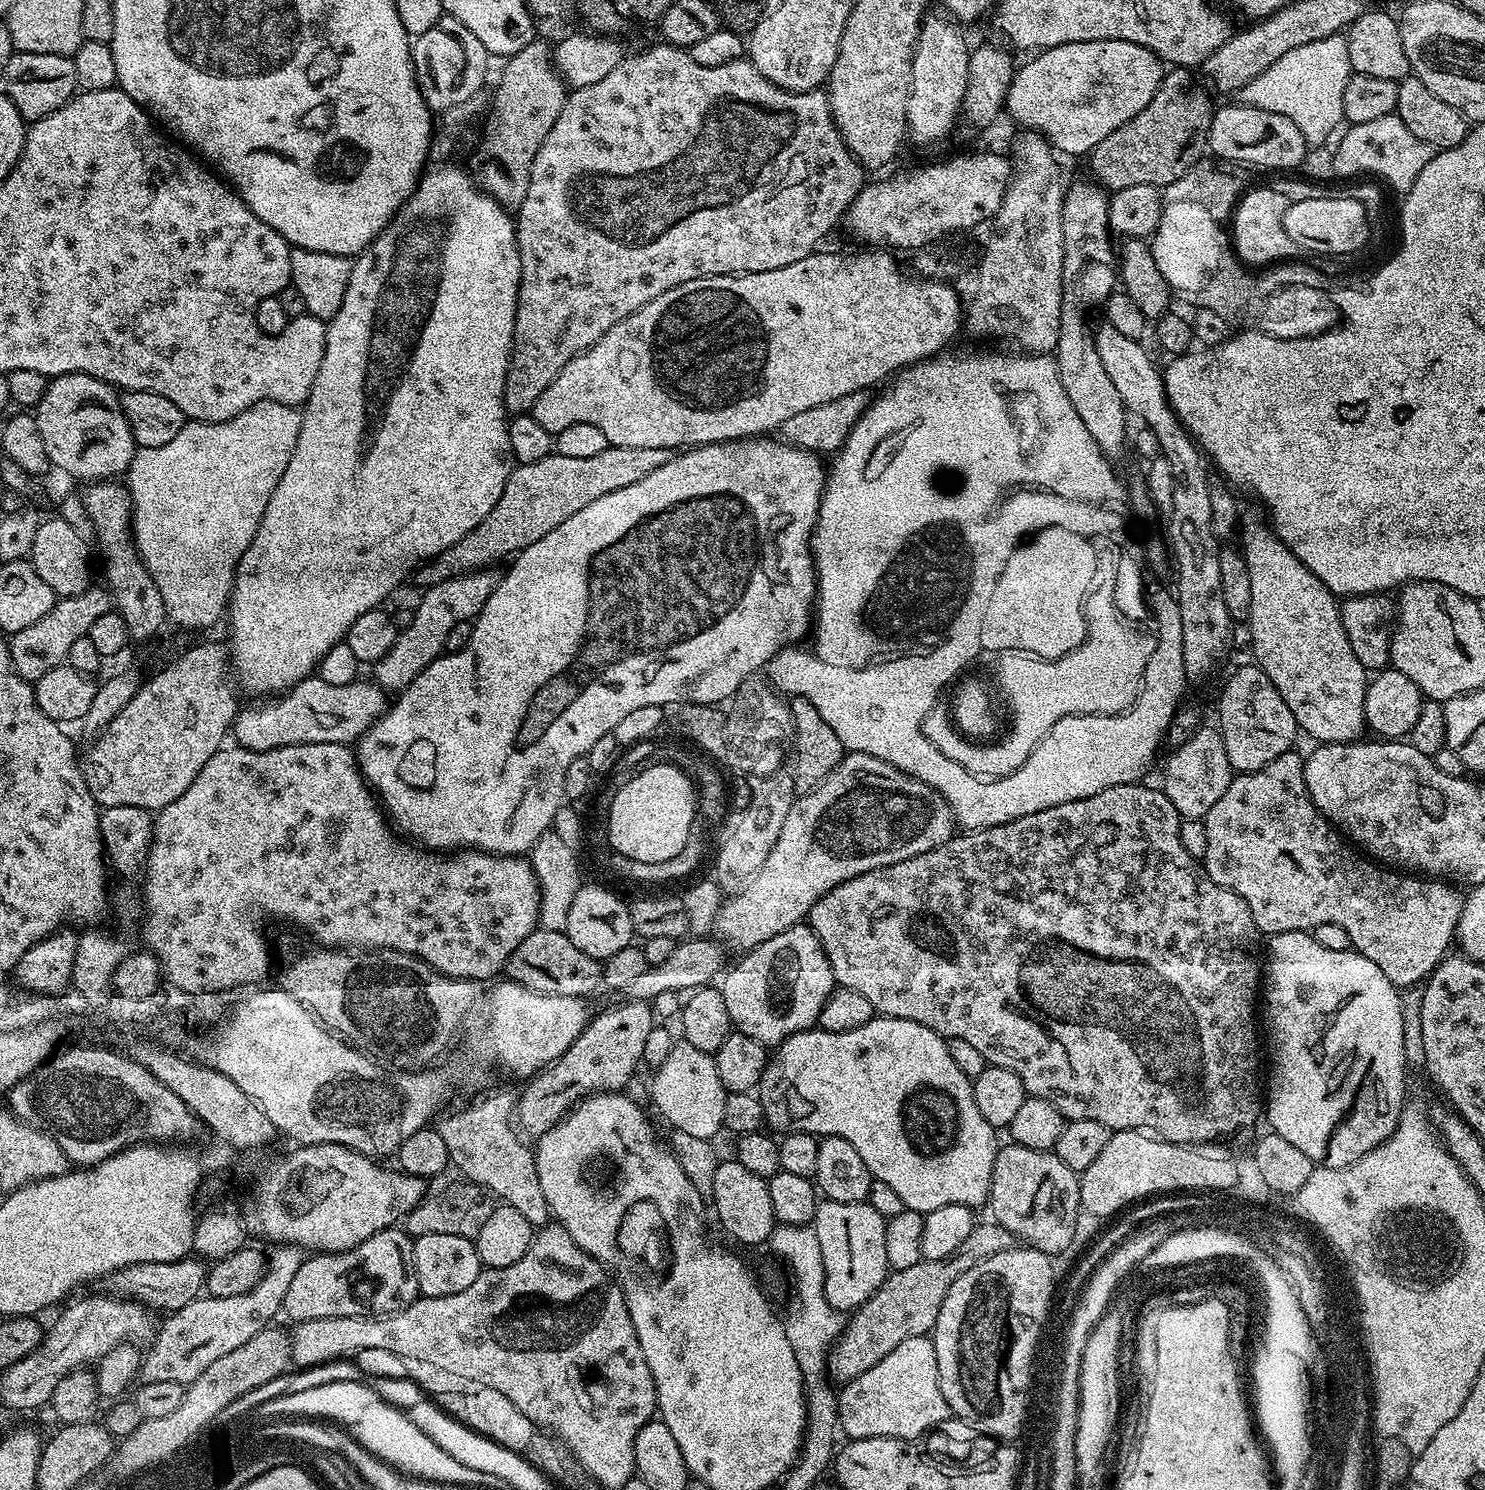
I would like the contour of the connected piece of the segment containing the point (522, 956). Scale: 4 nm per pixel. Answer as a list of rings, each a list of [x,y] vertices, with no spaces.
[[[537,927],[510,954],[506,976],[509,981],[529,988],[534,992],[551,996],[591,997],[591,992],[604,983],[604,965],[601,961],[590,958],[590,954],[582,954],[565,932],[555,932]]]

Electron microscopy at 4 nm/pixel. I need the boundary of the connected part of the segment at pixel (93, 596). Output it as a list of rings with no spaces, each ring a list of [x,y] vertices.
[[[90,586],[81,596],[65,596],[57,599],[56,604],[43,618],[38,618],[34,626],[26,626],[22,630],[11,633],[8,649],[12,665],[23,680],[34,682],[42,678],[50,670],[61,667],[70,654],[70,646],[78,642],[78,638],[87,636],[90,626],[94,626],[97,618],[110,611],[110,593],[107,587]]]

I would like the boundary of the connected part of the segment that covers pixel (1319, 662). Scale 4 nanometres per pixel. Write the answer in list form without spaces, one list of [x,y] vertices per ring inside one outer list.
[[[1246,511],[1238,528],[1239,547],[1250,570],[1250,606],[1248,607],[1248,636],[1252,639],[1255,663],[1274,682],[1282,702],[1290,706],[1296,727],[1313,736],[1320,744],[1350,744],[1365,735],[1364,703],[1370,679],[1362,666],[1340,617],[1340,604],[1328,587],[1287,546],[1278,539],[1267,523]]]

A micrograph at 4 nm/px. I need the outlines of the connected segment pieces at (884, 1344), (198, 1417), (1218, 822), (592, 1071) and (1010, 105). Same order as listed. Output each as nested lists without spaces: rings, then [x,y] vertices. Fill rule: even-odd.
[[[995,1222],[987,1223],[977,1223],[976,1228],[970,1230],[970,1238],[966,1238],[966,1242],[946,1258],[920,1259],[914,1266],[889,1271],[876,1293],[847,1317],[840,1336],[829,1351],[827,1375],[831,1379],[833,1376],[837,1385],[850,1383],[858,1378],[858,1374],[870,1370],[870,1366],[882,1362],[882,1358],[886,1358],[894,1346],[906,1342],[906,1338],[928,1336],[938,1322],[938,1310],[942,1310],[942,1302],[946,1302],[950,1286],[954,1286],[966,1270],[978,1266],[978,1262],[1013,1248],[1014,1237],[1010,1230]]]
[[[276,1327],[263,1328],[254,1334],[254,1338],[250,1338],[250,1342],[242,1342],[238,1350],[230,1350],[230,1354],[217,1358],[211,1366],[206,1366],[206,1370],[198,1374],[194,1383],[185,1387],[182,1402],[178,1402],[178,1410],[174,1410],[174,1414],[166,1414],[166,1418],[141,1419],[138,1430],[119,1441],[118,1451],[122,1454],[123,1461],[120,1471],[130,1471],[138,1466],[138,1462],[158,1460],[165,1454],[187,1449],[195,1436],[203,1433],[204,1427],[217,1418],[222,1410],[251,1397],[266,1386],[266,1382],[289,1371],[292,1364],[292,1338],[287,1331],[283,1332]]]
[[[1289,750],[1282,753],[1274,762],[1262,766],[1262,770],[1242,772],[1233,775],[1230,786],[1226,786],[1226,794],[1222,794],[1222,798],[1218,798],[1218,802],[1214,802],[1214,806],[1210,806],[1210,810],[1203,818],[1204,825],[1206,826],[1206,854],[1202,861],[1205,874],[1214,882],[1218,882],[1218,886],[1222,886],[1226,890],[1230,890],[1243,898],[1246,902],[1246,906],[1250,906],[1250,914],[1254,918],[1256,927],[1261,933],[1308,932],[1313,928],[1322,926],[1326,922],[1334,922],[1338,926],[1342,926],[1342,930],[1346,930],[1346,934],[1350,934],[1352,948],[1355,949],[1355,951],[1361,952],[1366,958],[1370,958],[1370,962],[1374,962],[1374,966],[1378,966],[1378,970],[1382,970],[1382,974],[1386,974],[1386,978],[1390,978],[1390,982],[1396,985],[1397,989],[1411,989],[1413,987],[1411,984],[1417,984],[1417,986],[1423,985],[1428,977],[1431,976],[1432,971],[1440,964],[1441,960],[1449,955],[1451,948],[1448,947],[1450,947],[1451,944],[1453,947],[1454,941],[1456,940],[1456,927],[1458,926],[1460,915],[1464,909],[1464,901],[1461,893],[1456,893],[1455,890],[1452,889],[1455,887],[1453,887],[1451,883],[1445,882],[1443,879],[1421,878],[1416,874],[1405,874],[1403,871],[1393,870],[1388,866],[1381,866],[1379,863],[1373,862],[1371,859],[1361,855],[1361,853],[1337,831],[1332,821],[1326,819],[1320,811],[1316,809],[1306,788],[1304,762],[1305,757],[1303,755],[1299,756],[1296,750]]]
[[[628,998],[625,1004],[616,1004],[613,1008],[598,1013],[597,1016],[595,1013],[582,1030],[582,1034],[578,1034],[575,1042],[553,1064],[549,1064],[547,1068],[531,1077],[527,1081],[528,1089],[524,1093],[522,1091],[519,1093],[515,1115],[519,1127],[529,1137],[539,1138],[544,1135],[546,1130],[553,1128],[561,1118],[568,1115],[587,1096],[594,1096],[598,1092],[618,1092],[627,1089],[626,1086],[631,1082],[636,1067],[639,1064],[641,1066],[644,1060],[646,1038],[653,1027],[653,1005],[649,1001],[639,998]]]
[[[1091,40],[1090,42],[1070,42],[1062,46],[1054,46],[1046,48],[1035,53],[1033,60],[1028,60],[1024,65],[1019,65],[1018,71],[1013,75],[1010,82],[1010,90],[1008,91],[1008,103],[1006,105],[1007,115],[1012,115],[1014,119],[1020,123],[1019,127],[1024,130],[1037,132],[1040,136],[1045,136],[1049,144],[1056,149],[1057,153],[1068,156],[1080,156],[1091,153],[1093,148],[1098,146],[1098,142],[1102,142],[1102,138],[1106,138],[1108,132],[1118,130],[1120,124],[1125,124],[1130,118],[1134,118],[1134,114],[1138,114],[1150,102],[1152,95],[1156,93],[1158,78],[1163,77],[1166,68],[1159,56],[1155,56],[1150,50],[1146,50],[1142,46],[1138,46],[1134,42],[1126,42],[1125,40]]]

